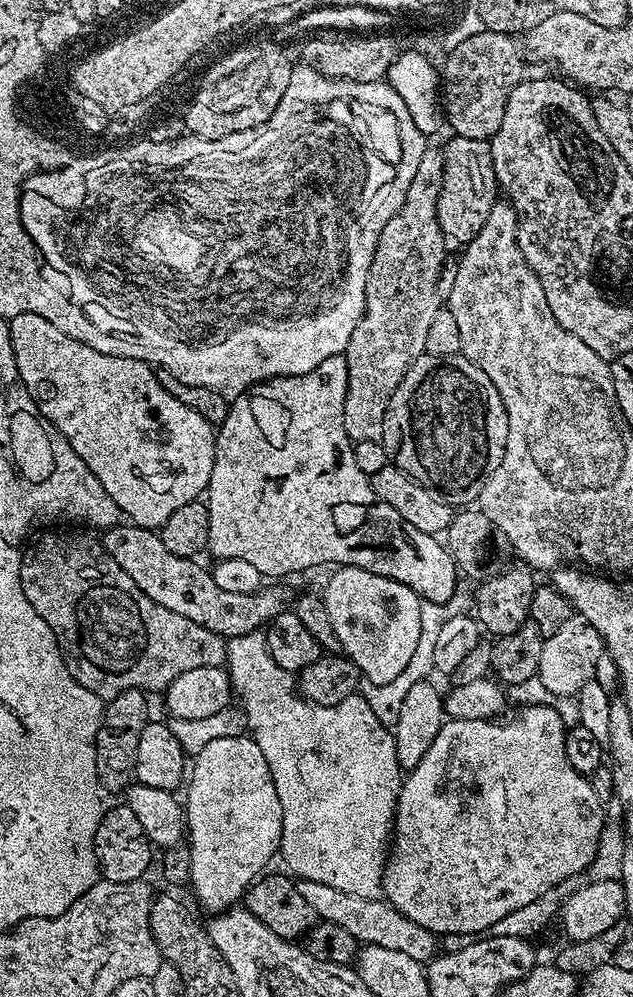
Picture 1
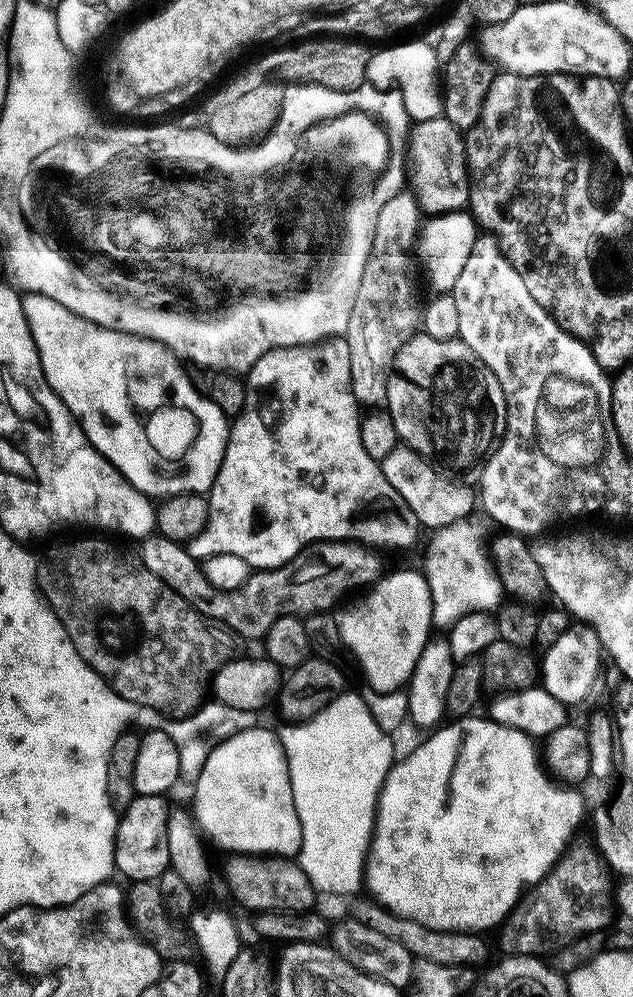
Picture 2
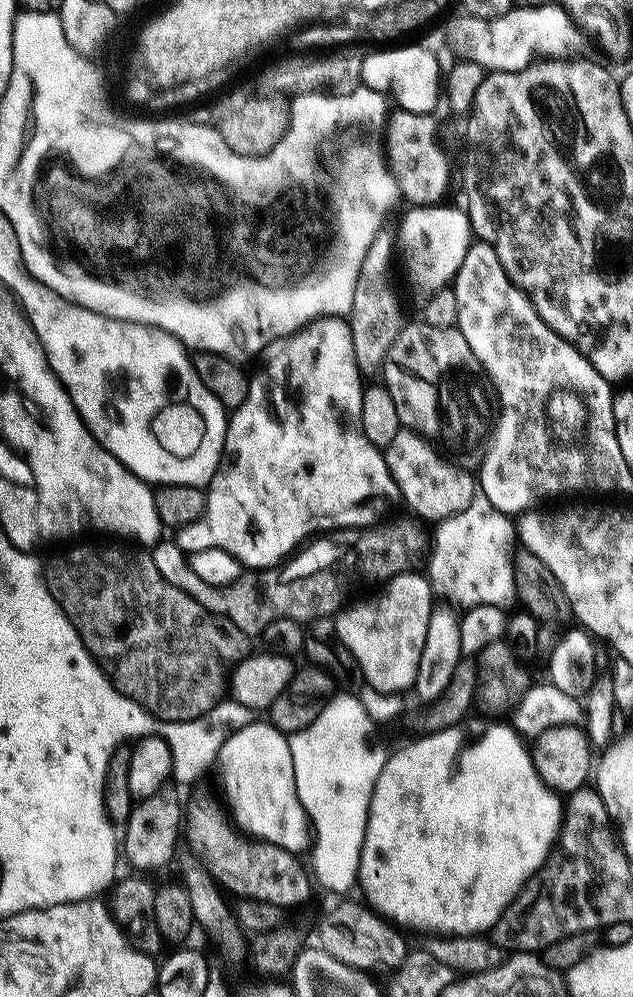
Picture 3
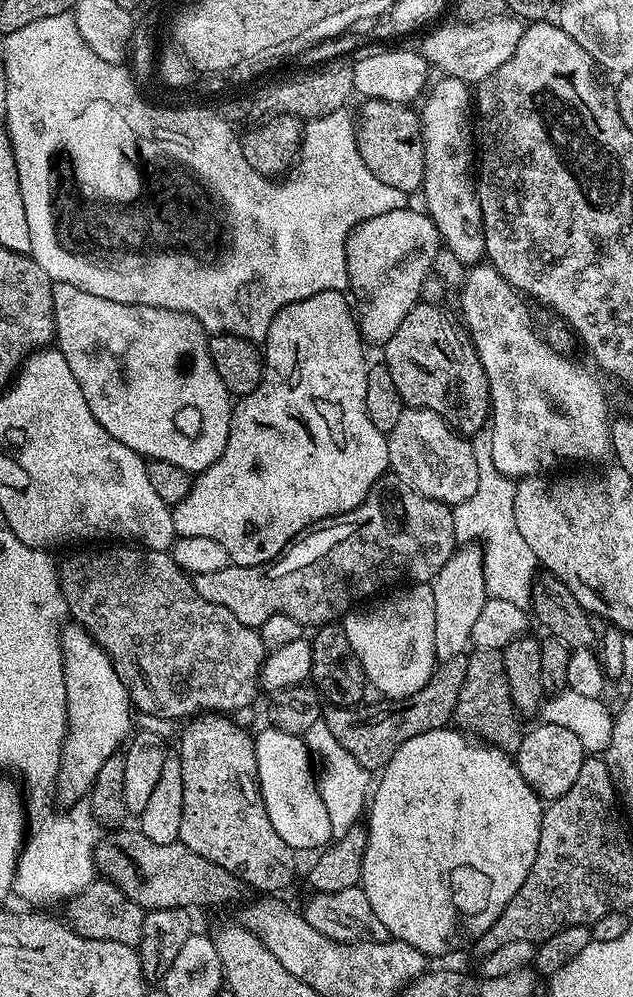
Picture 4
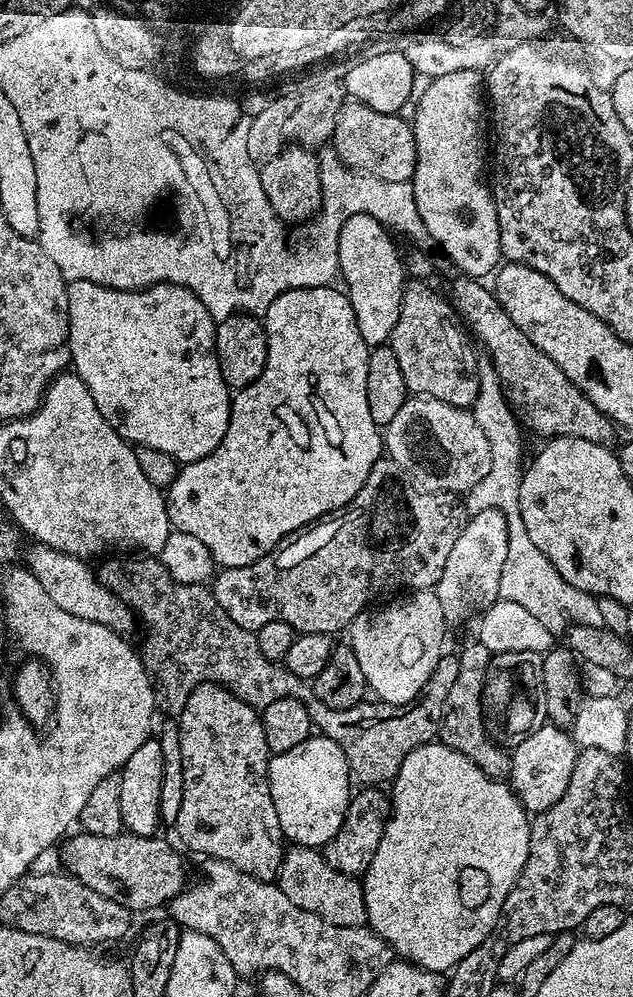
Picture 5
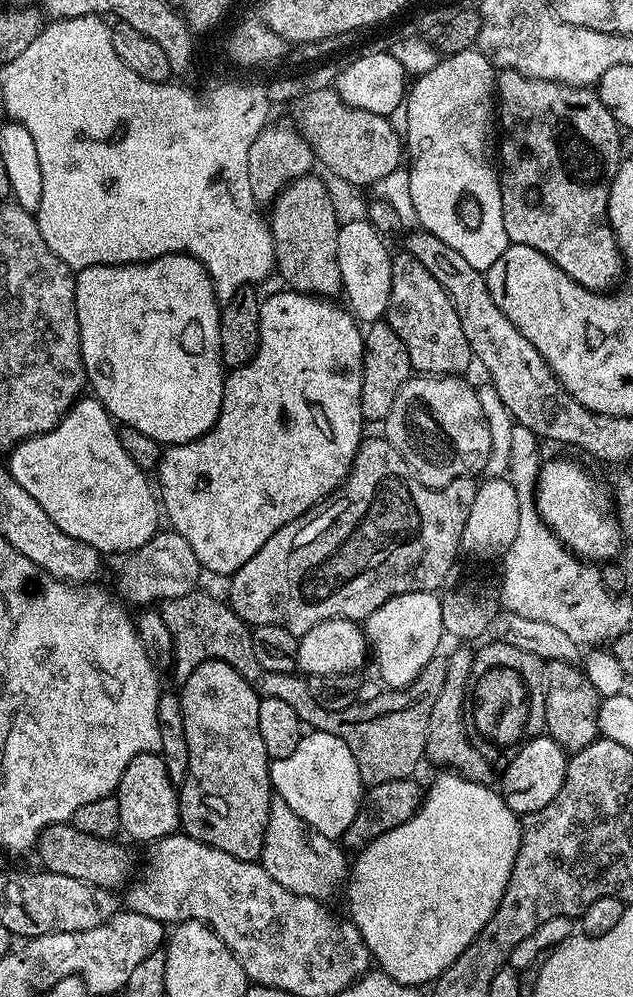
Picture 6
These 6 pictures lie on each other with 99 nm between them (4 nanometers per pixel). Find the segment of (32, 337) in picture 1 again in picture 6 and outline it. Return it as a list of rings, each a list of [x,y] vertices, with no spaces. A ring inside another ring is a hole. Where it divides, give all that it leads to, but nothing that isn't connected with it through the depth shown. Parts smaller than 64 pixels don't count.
[[[169,254],[159,256],[143,264],[99,264],[79,269],[76,278],[76,317],[80,331],[80,353],[84,359],[84,375],[90,388],[93,388],[95,399],[108,411],[113,421],[146,434],[161,446],[188,444],[200,436],[205,436],[214,425],[220,413],[224,397],[226,369],[220,358],[220,309],[216,299],[216,289],[203,264],[194,256],[187,254]]]

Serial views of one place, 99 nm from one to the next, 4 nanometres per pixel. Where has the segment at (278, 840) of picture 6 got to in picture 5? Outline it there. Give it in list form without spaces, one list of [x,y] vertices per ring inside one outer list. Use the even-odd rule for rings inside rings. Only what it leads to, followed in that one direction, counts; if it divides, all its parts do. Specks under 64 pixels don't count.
[[[305,844],[285,847],[278,873],[278,887],[286,898],[290,898],[290,902],[294,902],[294,906],[302,906],[302,910],[310,910],[310,914],[318,914],[326,922],[351,928],[368,923],[363,883],[355,876],[334,870],[325,862],[320,848],[308,848]]]

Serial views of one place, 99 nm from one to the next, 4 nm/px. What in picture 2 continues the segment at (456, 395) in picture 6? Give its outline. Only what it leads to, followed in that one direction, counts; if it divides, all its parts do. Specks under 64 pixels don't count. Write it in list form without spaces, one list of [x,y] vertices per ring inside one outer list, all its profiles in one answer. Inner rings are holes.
[[[397,446],[386,454],[386,458],[379,461],[382,474],[386,474],[386,482],[402,494],[406,506],[416,515],[416,521],[425,529],[435,530],[445,528],[459,520],[469,519],[473,514],[472,507],[477,507],[478,496],[464,484],[456,480],[447,480],[442,473],[436,472],[437,465],[433,461],[425,460],[420,453],[407,446]]]

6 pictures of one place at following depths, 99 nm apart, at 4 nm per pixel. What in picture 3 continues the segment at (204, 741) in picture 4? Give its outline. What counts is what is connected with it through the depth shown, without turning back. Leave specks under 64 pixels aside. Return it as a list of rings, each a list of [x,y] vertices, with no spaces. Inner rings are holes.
[[[196,800],[189,808],[187,805],[186,840],[192,843],[197,858],[201,860],[199,863],[213,880],[221,887],[228,886],[239,897],[270,902],[281,910],[302,903],[311,894],[314,884],[309,869],[300,865],[301,857],[269,840],[253,838],[243,831],[236,832],[237,825],[233,824],[220,813],[218,805],[208,800]]]

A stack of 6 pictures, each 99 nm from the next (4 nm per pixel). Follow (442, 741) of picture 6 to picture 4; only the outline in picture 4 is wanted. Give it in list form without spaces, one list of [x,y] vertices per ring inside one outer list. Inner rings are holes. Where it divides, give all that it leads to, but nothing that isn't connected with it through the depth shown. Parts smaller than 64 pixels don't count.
[[[473,647],[467,653],[467,658],[466,682],[462,682],[454,713],[455,727],[479,738],[485,744],[491,744],[493,748],[501,748],[503,752],[514,754],[522,742],[525,729],[520,728],[521,717],[510,694],[504,653],[499,648]]]

